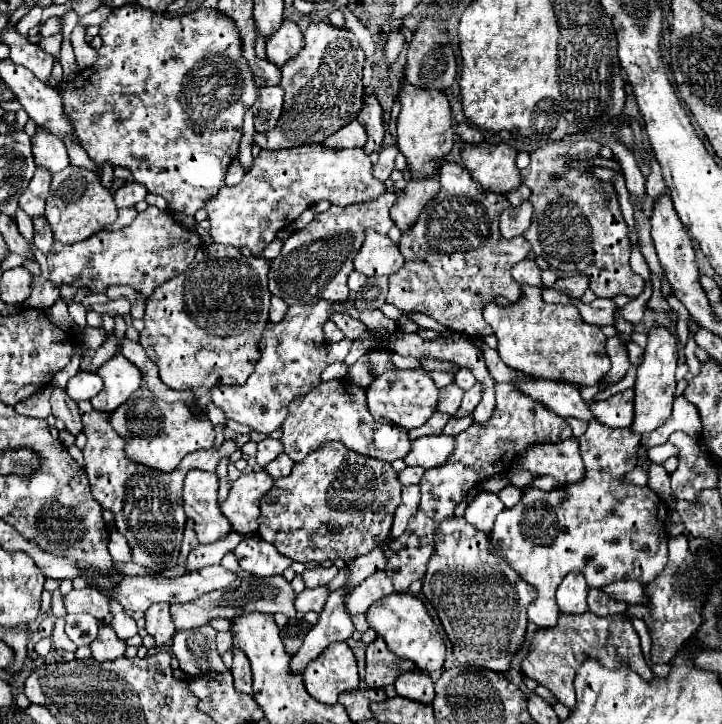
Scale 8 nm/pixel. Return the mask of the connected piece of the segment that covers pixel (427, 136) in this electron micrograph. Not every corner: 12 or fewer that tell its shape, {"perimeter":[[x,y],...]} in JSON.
{"perimeter":[[400,87],[396,141],[414,181],[454,147],[444,93]]}

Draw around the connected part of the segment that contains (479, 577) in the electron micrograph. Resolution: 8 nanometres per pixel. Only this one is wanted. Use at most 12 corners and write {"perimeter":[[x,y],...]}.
{"perimeter":[[446,519],[422,593],[456,665],[500,673],[536,589]]}

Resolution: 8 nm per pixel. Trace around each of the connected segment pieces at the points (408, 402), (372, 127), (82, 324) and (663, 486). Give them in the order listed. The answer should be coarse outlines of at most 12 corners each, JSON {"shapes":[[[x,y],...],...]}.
{"shapes":[[[392,369],[366,389],[370,415],[414,429],[438,387],[424,369]],[[374,97],[356,119],[364,125],[366,155],[382,149],[382,107]],[[73,302],[68,312],[80,331],[87,326],[87,310]],[[650,463],[648,487],[664,501],[670,499],[670,475]]]}

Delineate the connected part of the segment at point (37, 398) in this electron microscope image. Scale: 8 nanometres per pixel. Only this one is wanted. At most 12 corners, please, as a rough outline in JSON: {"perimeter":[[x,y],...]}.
{"perimeter":[[50,387],[14,407],[26,417],[46,419]]}

